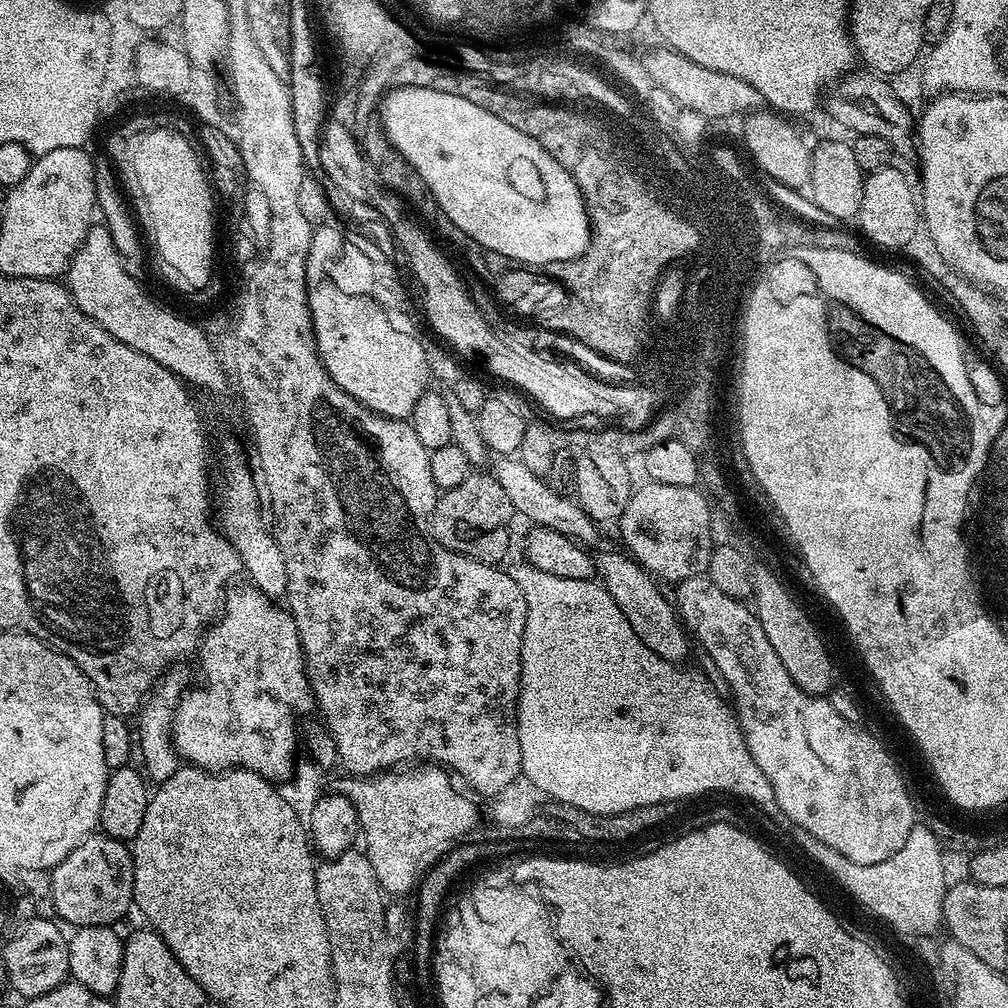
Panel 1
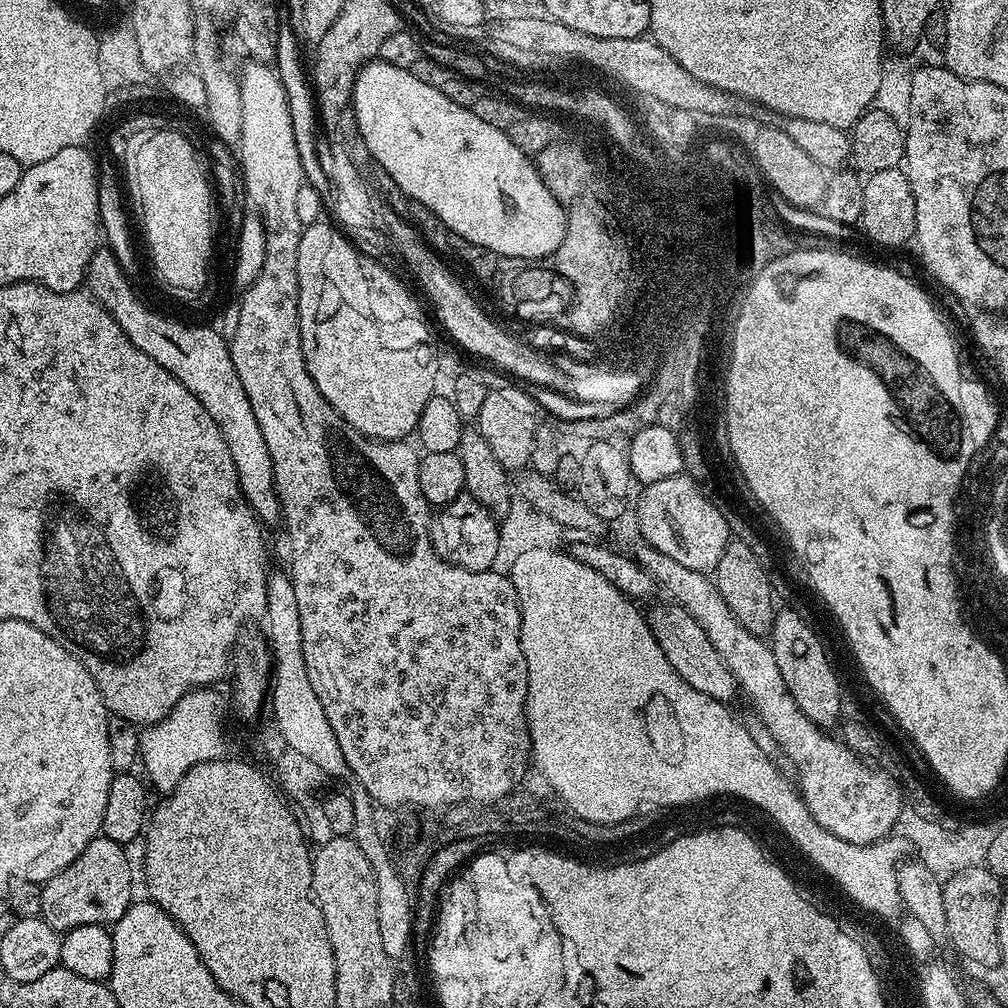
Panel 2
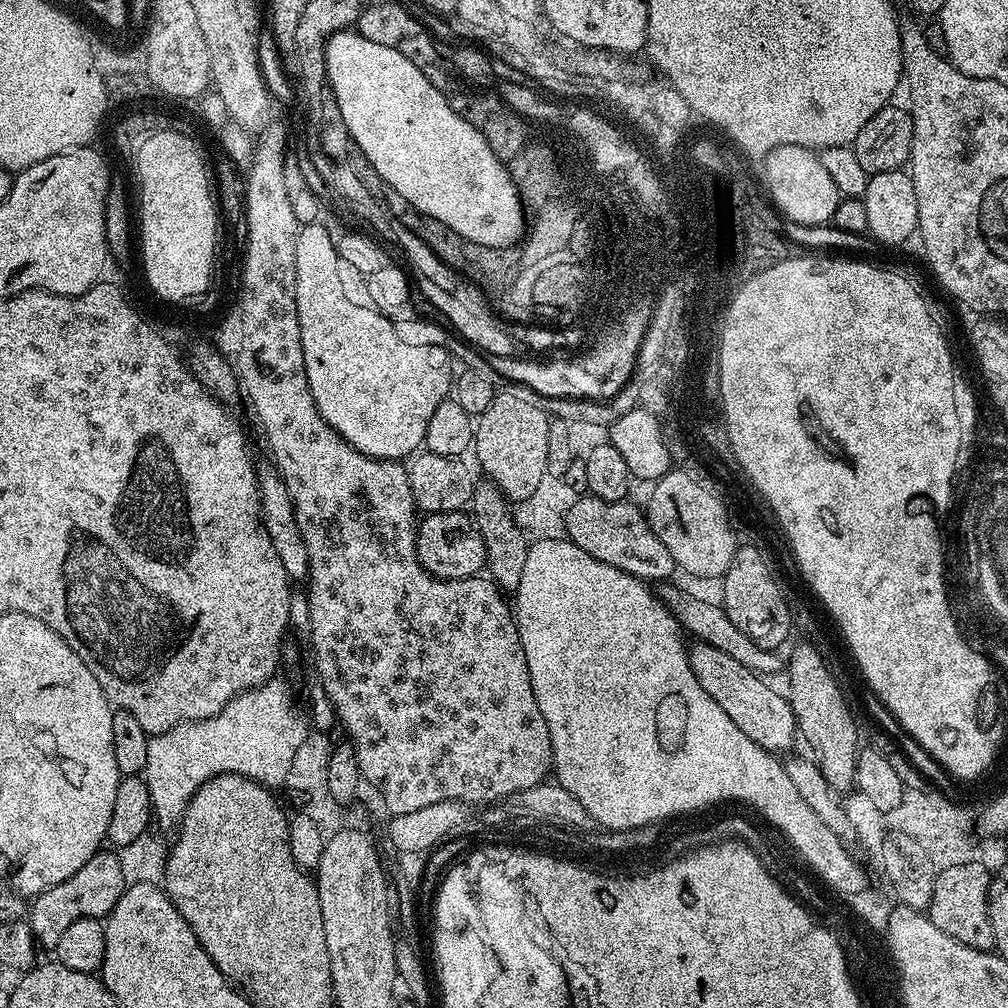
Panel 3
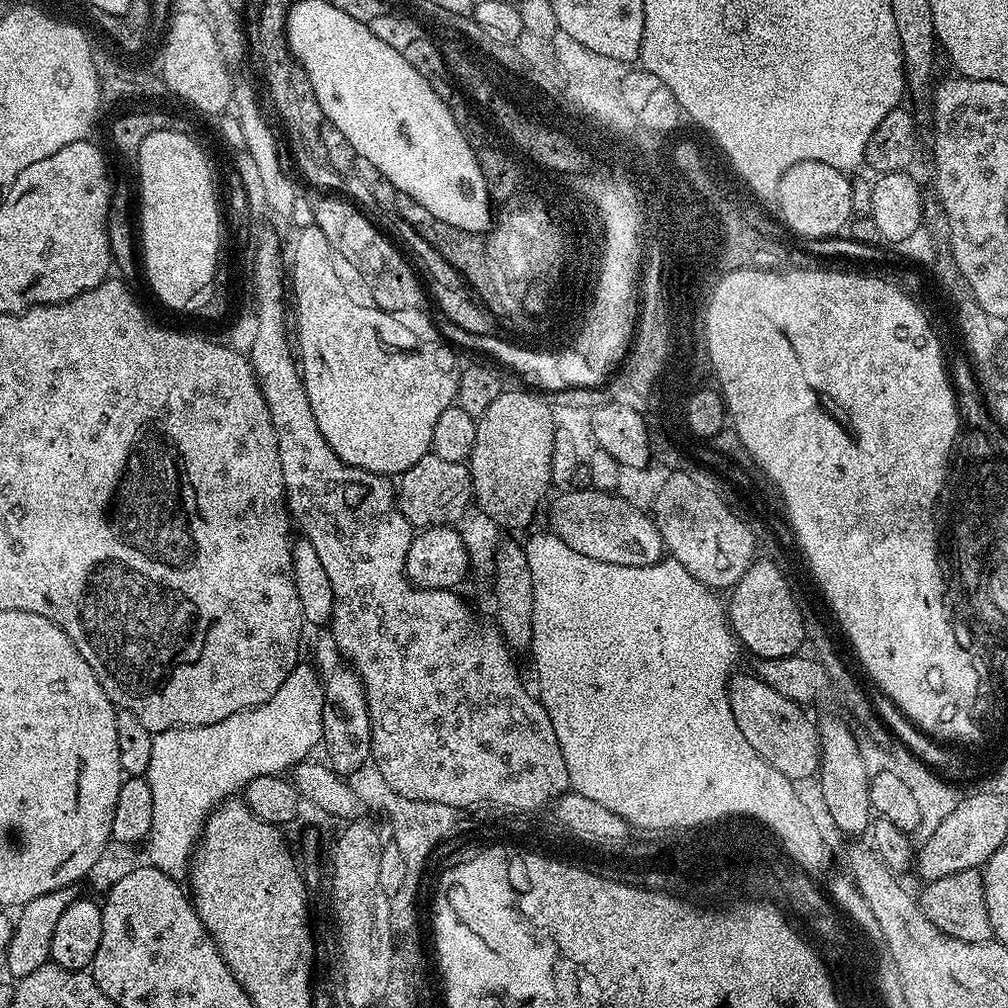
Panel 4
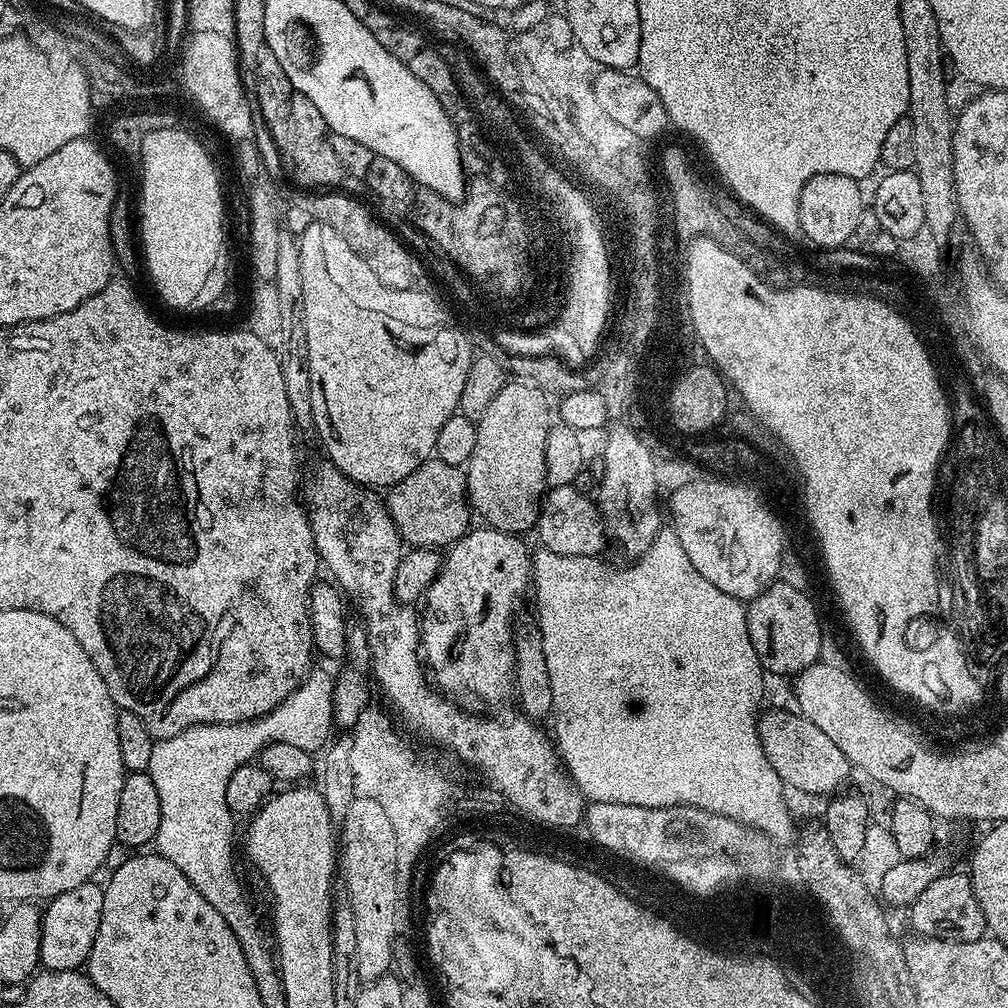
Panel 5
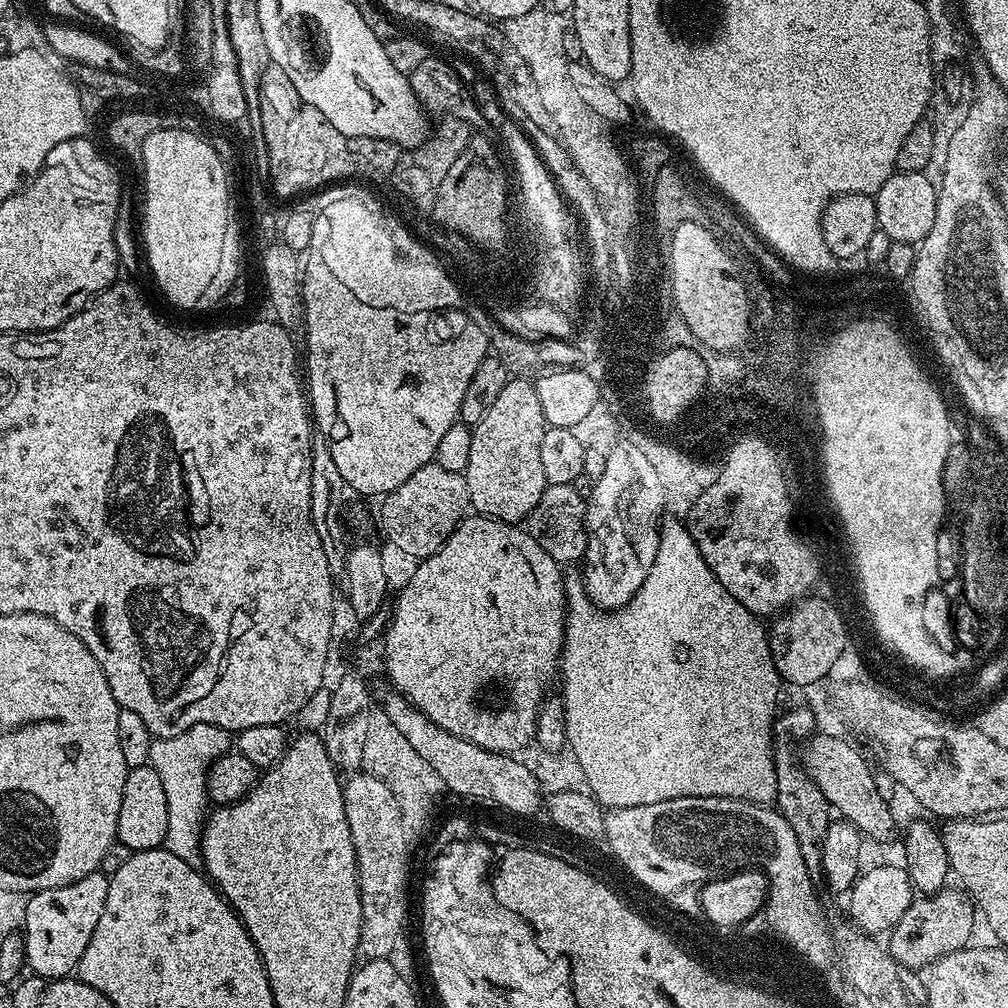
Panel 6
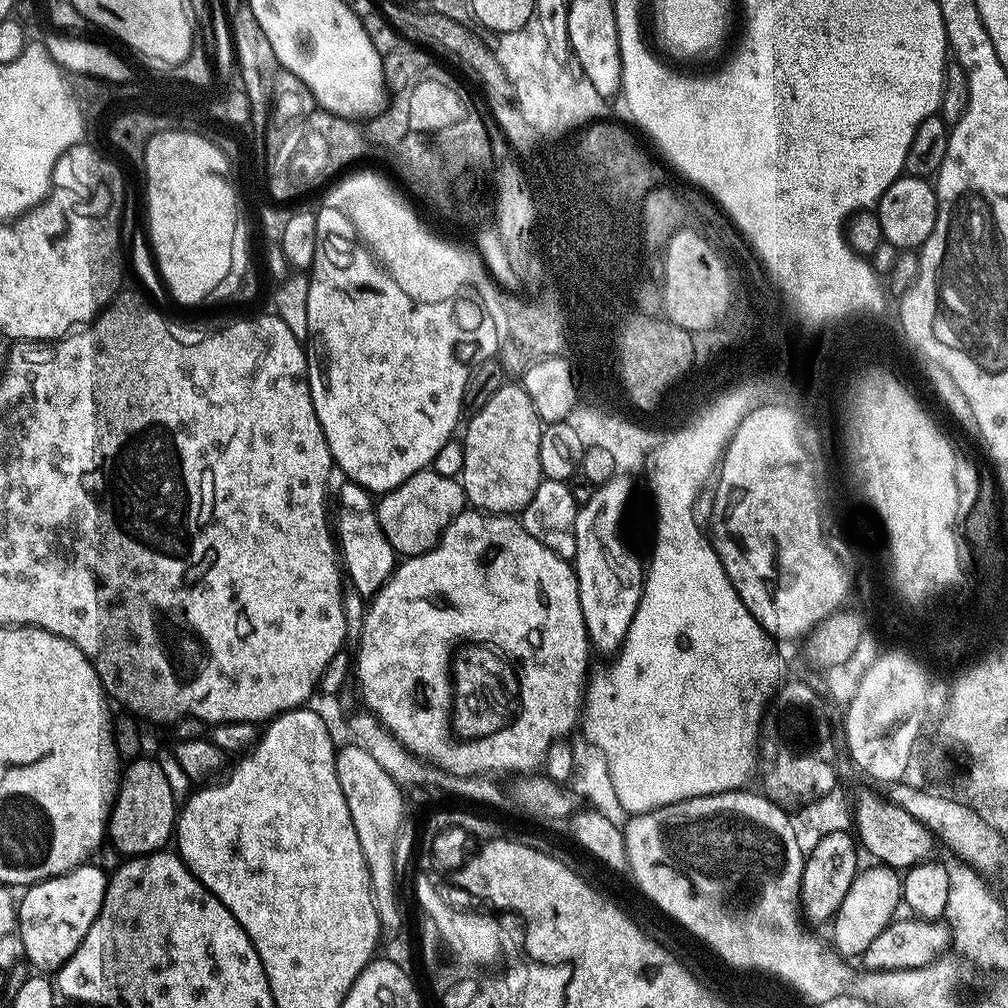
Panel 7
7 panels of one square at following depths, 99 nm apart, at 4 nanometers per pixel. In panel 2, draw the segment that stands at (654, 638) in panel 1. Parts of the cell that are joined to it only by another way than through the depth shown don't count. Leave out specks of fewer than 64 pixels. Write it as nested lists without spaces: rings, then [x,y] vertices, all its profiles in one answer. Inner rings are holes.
[[[664,603],[668,604],[658,605],[652,613],[649,611],[646,619],[658,646],[662,646],[662,654],[666,654],[666,662],[670,662],[670,666],[674,666],[674,670],[694,686],[694,690],[702,690],[702,694],[715,700],[732,702],[736,694],[738,696],[736,678],[726,662],[722,662],[718,650],[714,650],[710,638],[706,638],[706,630],[702,630],[702,626],[698,626],[698,622],[694,622],[692,615],[680,604]]]

